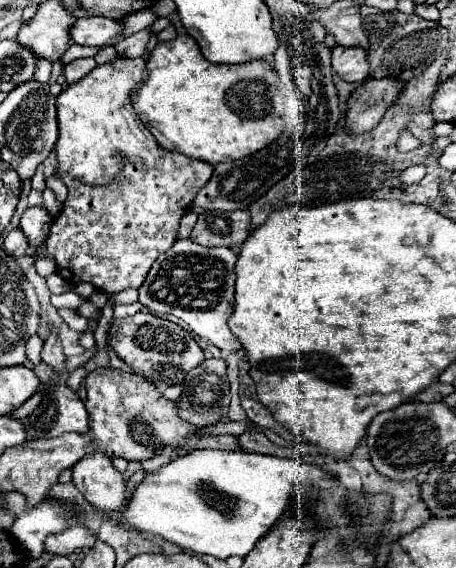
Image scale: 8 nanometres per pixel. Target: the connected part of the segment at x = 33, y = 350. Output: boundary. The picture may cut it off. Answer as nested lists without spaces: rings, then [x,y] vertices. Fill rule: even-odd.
[[[39,337],[29,339],[29,343],[27,343],[27,357],[29,357],[29,361],[31,361],[33,365],[39,365],[39,363],[41,363],[41,357],[39,357],[41,347],[43,347],[43,341],[41,341]]]

